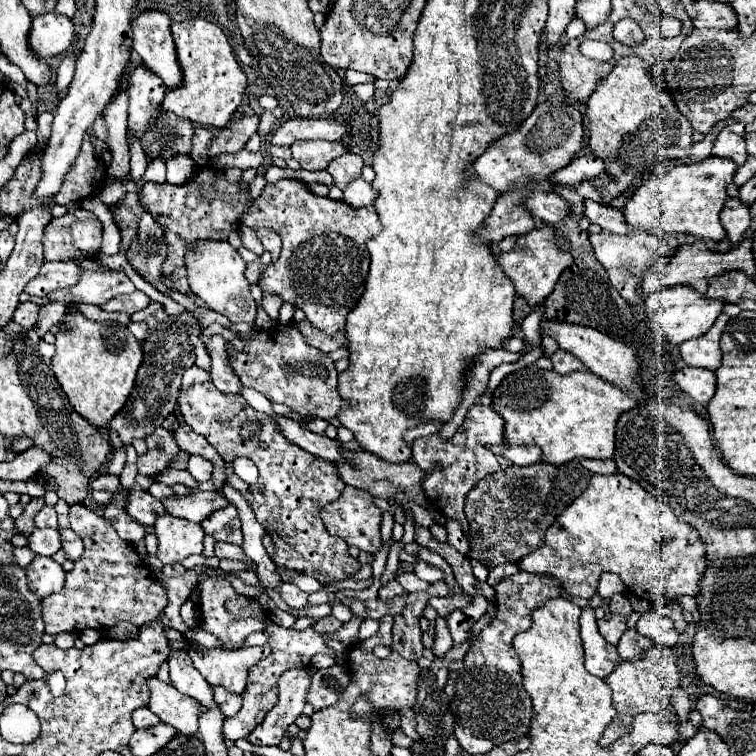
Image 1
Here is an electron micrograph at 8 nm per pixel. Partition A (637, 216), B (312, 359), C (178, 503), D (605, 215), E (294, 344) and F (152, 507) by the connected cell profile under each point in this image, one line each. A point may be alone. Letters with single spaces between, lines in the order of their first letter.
A
B E
C
D
F

